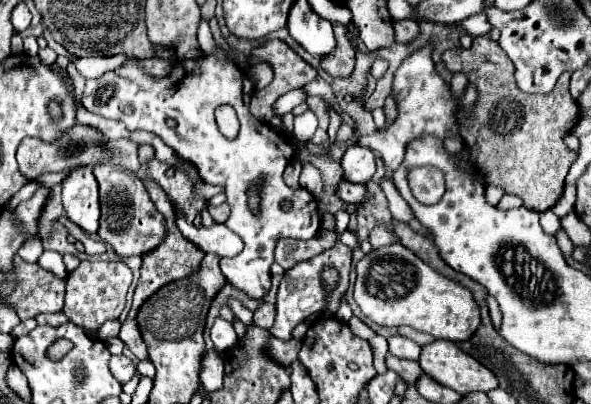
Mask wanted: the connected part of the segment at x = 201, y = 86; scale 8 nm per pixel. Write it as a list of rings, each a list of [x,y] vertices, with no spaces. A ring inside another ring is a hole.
[[[204,55],[196,61],[184,61],[174,65],[174,71],[166,79],[150,79],[136,63],[128,63],[120,73],[112,71],[94,81],[86,81],[82,93],[82,105],[108,119],[124,121],[130,131],[152,131],[168,147],[172,147],[182,159],[188,159],[200,169],[204,183],[224,185],[228,205],[232,209],[226,227],[230,227],[244,241],[244,249],[234,259],[220,259],[220,271],[226,281],[244,291],[252,299],[262,299],[270,283],[270,265],[274,263],[274,247],[282,237],[312,239],[320,229],[318,203],[306,189],[292,189],[284,183],[282,171],[292,159],[292,147],[284,135],[274,133],[270,125],[258,121],[250,113],[252,85],[248,77],[234,65],[218,61],[216,57]],[[244,79],[246,79],[246,101],[244,101]],[[220,105],[232,105],[240,119],[240,133],[234,141],[222,137],[216,125],[214,111]],[[166,117],[178,121],[178,127],[170,129]],[[258,183],[260,211],[250,211],[248,191]],[[288,199],[290,209],[282,209],[282,201]]]

